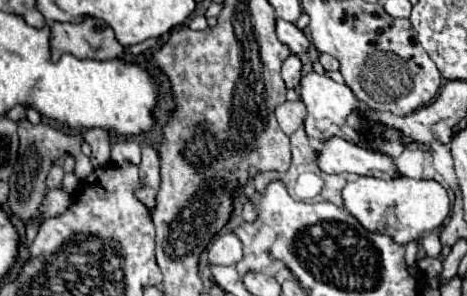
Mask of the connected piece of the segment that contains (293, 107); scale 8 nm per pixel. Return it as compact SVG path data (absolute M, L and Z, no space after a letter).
M302 100L284 102L284 104L280 104L280 106L276 108L276 118L278 118L280 128L282 128L286 134L294 134L294 132L304 124L306 106L302 104Z

